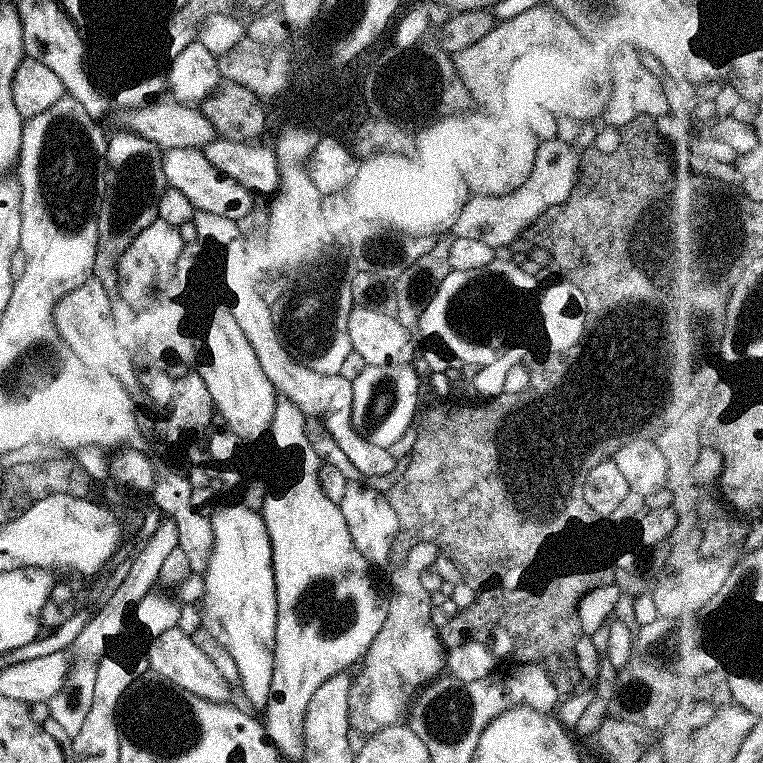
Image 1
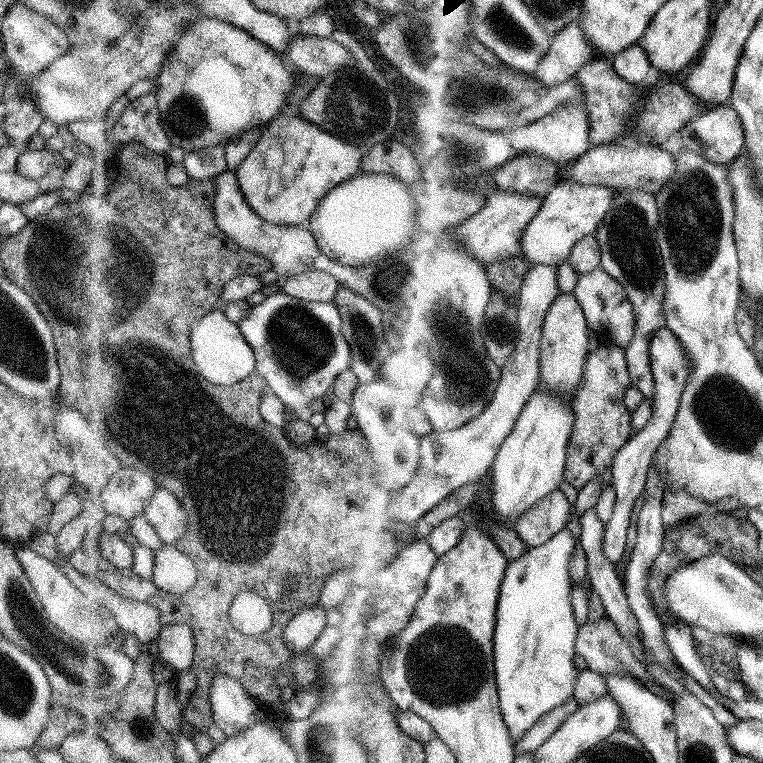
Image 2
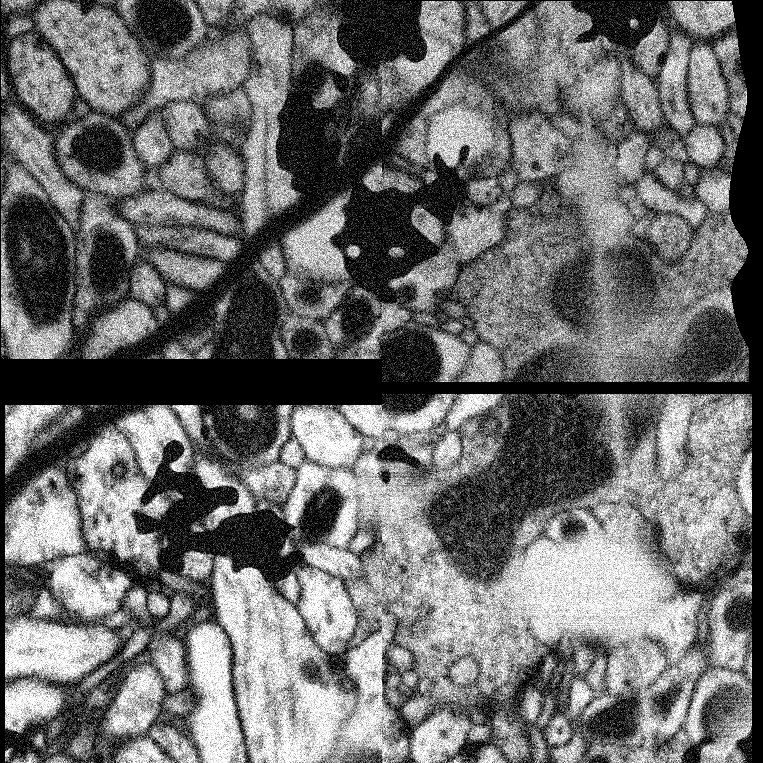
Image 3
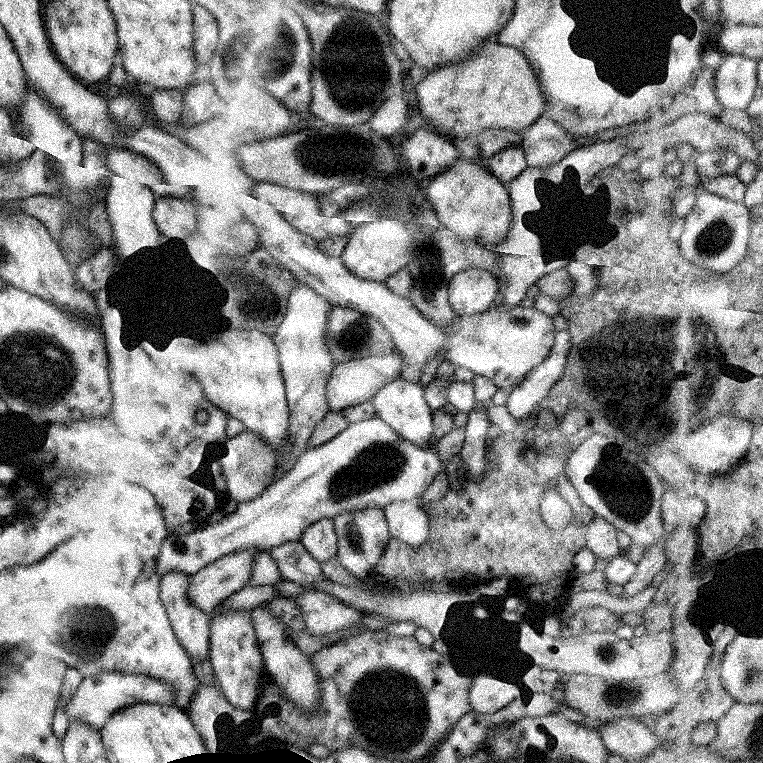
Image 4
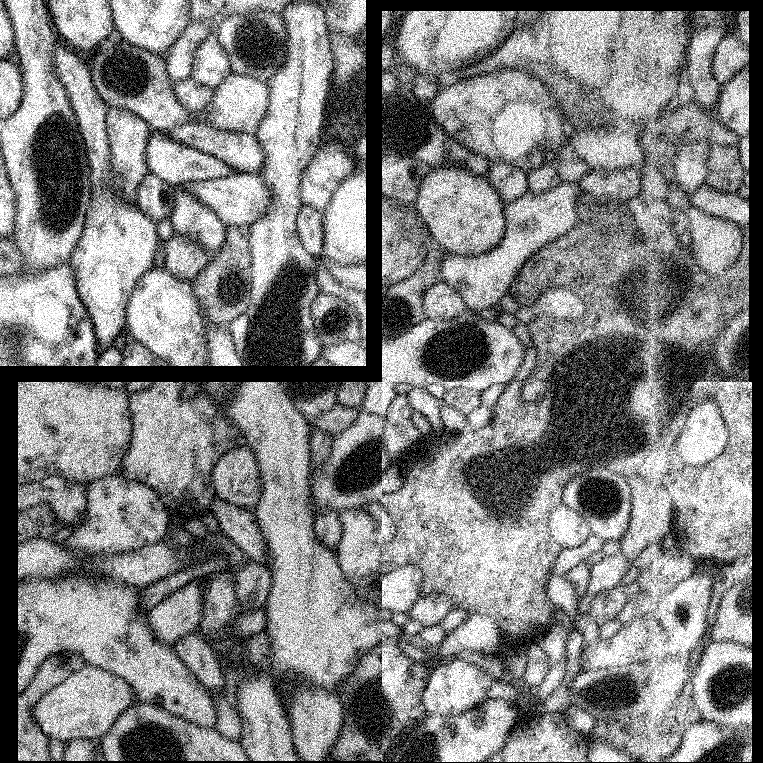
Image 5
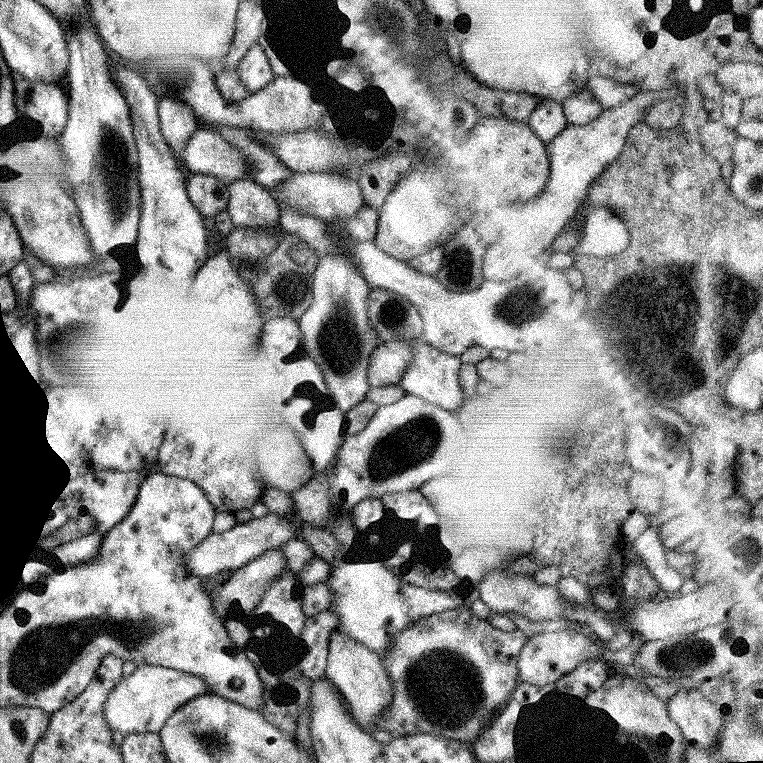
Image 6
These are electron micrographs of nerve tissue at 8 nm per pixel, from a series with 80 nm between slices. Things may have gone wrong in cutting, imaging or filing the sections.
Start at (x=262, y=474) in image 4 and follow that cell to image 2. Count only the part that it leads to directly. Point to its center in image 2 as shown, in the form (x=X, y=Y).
(x=549, y=516)

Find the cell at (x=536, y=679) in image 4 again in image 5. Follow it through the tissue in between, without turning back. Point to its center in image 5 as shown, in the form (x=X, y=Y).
(x=455, y=686)

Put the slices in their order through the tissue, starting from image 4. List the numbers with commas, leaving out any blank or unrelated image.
4, 6, 5, 3, 1, 2

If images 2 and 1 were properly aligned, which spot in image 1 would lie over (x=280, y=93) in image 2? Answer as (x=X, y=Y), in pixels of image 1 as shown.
(x=484, y=72)

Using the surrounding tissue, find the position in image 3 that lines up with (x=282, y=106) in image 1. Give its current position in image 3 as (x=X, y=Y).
(x=250, y=187)

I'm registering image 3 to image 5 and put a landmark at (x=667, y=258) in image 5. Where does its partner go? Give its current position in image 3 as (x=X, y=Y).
(x=616, y=258)

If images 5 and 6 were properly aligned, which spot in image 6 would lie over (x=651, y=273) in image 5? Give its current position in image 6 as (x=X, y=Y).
(x=698, y=201)

